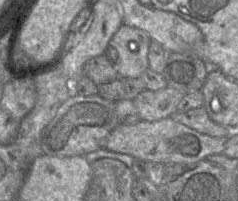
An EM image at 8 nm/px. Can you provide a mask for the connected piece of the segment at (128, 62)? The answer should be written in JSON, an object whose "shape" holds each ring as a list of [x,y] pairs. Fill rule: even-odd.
{"shape":[[[123,23],[110,39],[105,54],[114,64],[119,77],[138,78],[149,68],[150,43],[151,38],[145,31]],[[131,41],[138,43],[136,51],[130,49]]]}

